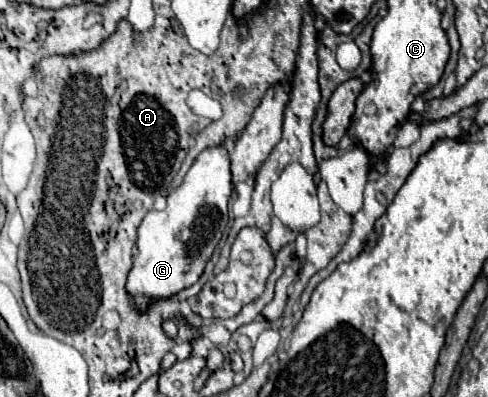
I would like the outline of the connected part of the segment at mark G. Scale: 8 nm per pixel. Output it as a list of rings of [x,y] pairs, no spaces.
[[[221,143],[215,147],[207,147],[197,155],[183,183],[167,195],[167,207],[163,211],[149,211],[145,215],[143,223],[139,225],[137,255],[133,257],[133,267],[127,279],[127,291],[131,293],[139,309],[145,309],[155,299],[165,299],[179,293],[181,289],[193,285],[201,277],[205,263],[211,259],[223,235],[223,229],[227,227],[227,203],[229,203],[231,191],[233,191],[231,159],[229,159],[229,151],[225,143]]]

